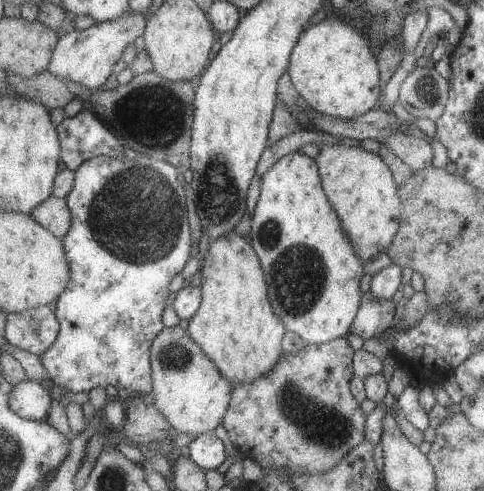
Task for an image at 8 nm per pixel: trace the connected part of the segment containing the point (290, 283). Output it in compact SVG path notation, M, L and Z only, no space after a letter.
M300 151L285 154L260 179L259 200L250 220L249 238L264 273L268 300L275 317L305 344L323 344L348 335L359 310L362 296L359 279L364 274L361 260L353 254L355 250L327 202L315 160Z

